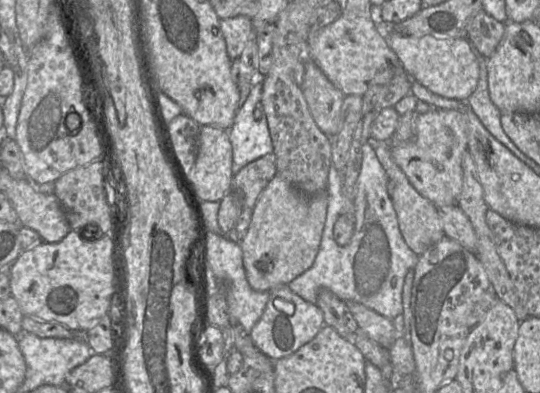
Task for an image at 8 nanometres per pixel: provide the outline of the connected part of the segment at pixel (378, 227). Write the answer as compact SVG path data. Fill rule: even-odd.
M369 142L362 148L362 164L354 200L354 233L350 242L345 246L337 244L333 236L334 224L343 209L342 183L343 175L334 165L331 165L327 185L327 216L319 251L312 266L288 283L288 287L295 294L313 304L316 304L318 292L325 288L333 292L344 302L354 301L361 303L389 319L394 319L398 315L403 314L402 291L404 279L409 270L414 270L419 255L408 247L400 232L397 214L388 194L387 174L378 160L373 146Z

